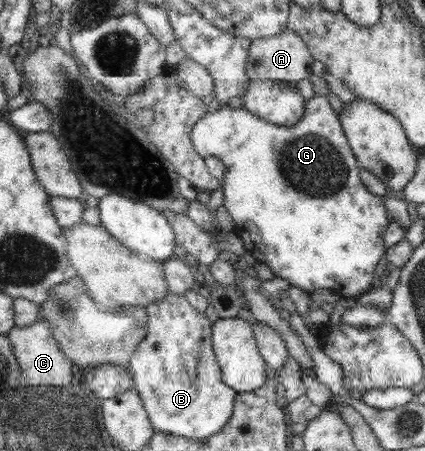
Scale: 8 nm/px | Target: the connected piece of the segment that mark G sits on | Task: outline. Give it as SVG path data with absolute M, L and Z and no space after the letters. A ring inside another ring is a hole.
M313 96L306 100L306 115L299 120L297 125L281 126L273 124L258 115L251 113L250 110L242 108L231 108L222 106L220 110L208 112L204 115L197 124L194 125L192 132L192 140L194 141L195 149L198 150L204 158L213 156L219 158L225 164L225 177L222 189L224 191L225 203L224 206L230 211L236 228L234 232L243 241L244 248L252 255L255 261L266 264L271 271L279 278L289 282L290 286L299 288L300 290L310 293L317 289L325 289L334 292L341 298L358 299L364 296L373 287L371 286L371 277L373 277L373 269L377 266L377 261L383 255L383 231L386 231L387 211L386 206L381 203L379 197L371 195L371 190L362 180L362 163L355 155L354 149L351 149L350 141L343 129L343 124L340 120L340 114L335 112L331 107L327 96Z

